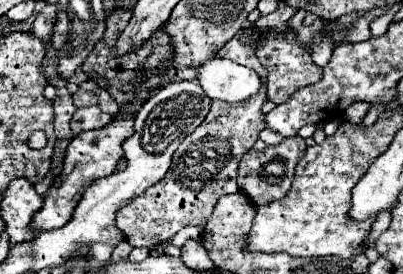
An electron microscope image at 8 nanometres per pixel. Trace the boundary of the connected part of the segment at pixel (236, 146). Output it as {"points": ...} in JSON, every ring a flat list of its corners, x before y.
{"points":[[252,27,240,29,224,47,218,49,218,57,228,57,244,67,254,69,262,77,262,89,242,103,226,103,212,101,210,113,176,149,172,157,172,165,162,181,146,189,140,197,130,201,130,205,122,207,116,217,116,225,122,229,126,241,132,247,152,249,158,243,170,241,182,227,198,225,204,227,222,195,230,195,238,191,236,185,236,169,242,153,252,149,260,131,266,129,266,121,262,115,262,105,266,101,266,69,254,55,254,41,248,39,252,35]]}

